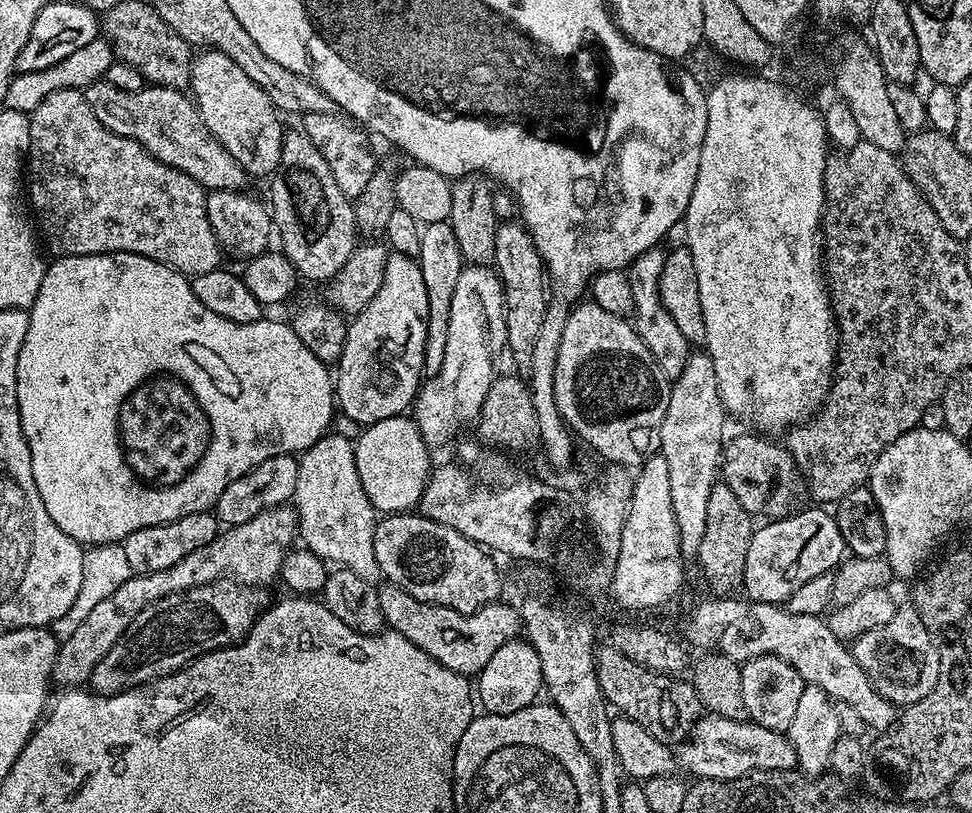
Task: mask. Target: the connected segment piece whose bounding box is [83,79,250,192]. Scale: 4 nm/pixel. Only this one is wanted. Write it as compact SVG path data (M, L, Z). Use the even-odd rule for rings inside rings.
M106 79L98 80L83 90L86 102L90 110L94 110L94 118L102 122L106 130L110 130L119 136L130 138L144 147L158 162L170 166L174 170L182 170L182 174L190 174L194 182L198 182L205 190L215 190L217 192L243 192L249 186L250 177L245 172L244 167L210 134L206 122L202 122L200 111L196 109L195 103L187 91L178 88L164 88L160 84L146 86L142 90L118 90L118 86L110 86Z

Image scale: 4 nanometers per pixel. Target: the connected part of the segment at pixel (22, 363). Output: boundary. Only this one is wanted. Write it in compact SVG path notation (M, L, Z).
M103 252L97 256L61 256L53 259L45 267L42 286L38 286L38 294L34 298L30 311L27 313L27 318L26 338L20 347L18 366L16 367L16 393L18 394L18 410L22 422L22 434L28 443L30 466L34 470L34 486L38 486L38 494L42 498L42 506L46 506L46 514L50 514L50 518L54 518L54 526L58 526L58 530L62 530L62 534L70 534L70 538L74 538L82 546L119 544L130 534L134 534L134 530L142 530L146 526L165 524L171 520L182 518L186 514L207 512L215 509L222 490L226 490L226 486L230 482L234 482L234 478L242 478L242 474L246 474L254 466L258 466L271 456L304 453L322 439L329 429L333 427L332 376L328 373L331 372L329 365L322 363L318 358L314 358L314 354L310 354L310 350L306 350L306 346L302 346L302 338L298 338L298 334L294 334L291 323L279 324L276 320L268 320L269 318L262 318L258 322L250 322L249 324L230 322L226 318L214 314L214 310L206 310L206 306L202 306L202 302L194 299L189 277L183 276L182 273L176 272L173 268L168 268L164 264L154 262L145 256L130 254L129 252Z

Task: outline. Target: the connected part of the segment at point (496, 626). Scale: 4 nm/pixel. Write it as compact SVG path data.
M496 601L493 604L487 604L466 616L462 615L460 611L450 610L448 607L438 606L437 604L426 603L424 606L418 606L418 604L410 602L412 606L396 606L398 608L396 612L392 612L394 608L390 608L390 614L400 614L400 610L406 610L404 614L410 614L410 616L404 616L404 618L408 618L410 622L406 622L406 620L404 622L394 622L393 631L399 633L404 630L403 636L408 641L414 642L420 649L426 650L431 657L434 657L440 665L446 666L447 669L467 676L476 676L502 644L517 639L521 633L521 613L515 607L513 609L504 603Z

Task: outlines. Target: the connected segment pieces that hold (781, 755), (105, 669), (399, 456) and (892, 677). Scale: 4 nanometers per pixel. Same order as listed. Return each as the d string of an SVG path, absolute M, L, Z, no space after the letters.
M705 715L697 721L685 742L677 745L677 763L697 779L737 780L759 770L790 770L796 763L787 735L766 729L751 720L737 721Z
M225 578L158 598L158 602L146 606L142 614L130 622L126 634L122 634L122 638L110 646L110 654L106 654L106 658L94 666L91 691L113 696L149 684L177 672L207 652L227 648L243 640L269 603L264 592L267 591L263 587Z
M401 414L380 419L367 425L357 435L354 445L360 482L373 507L382 514L411 511L424 492L432 454L414 418Z
M911 602L901 603L886 626L866 630L866 634L851 641L850 649L878 694L892 705L907 706L918 702L934 690L939 680L940 648L935 639L919 629L917 611Z

